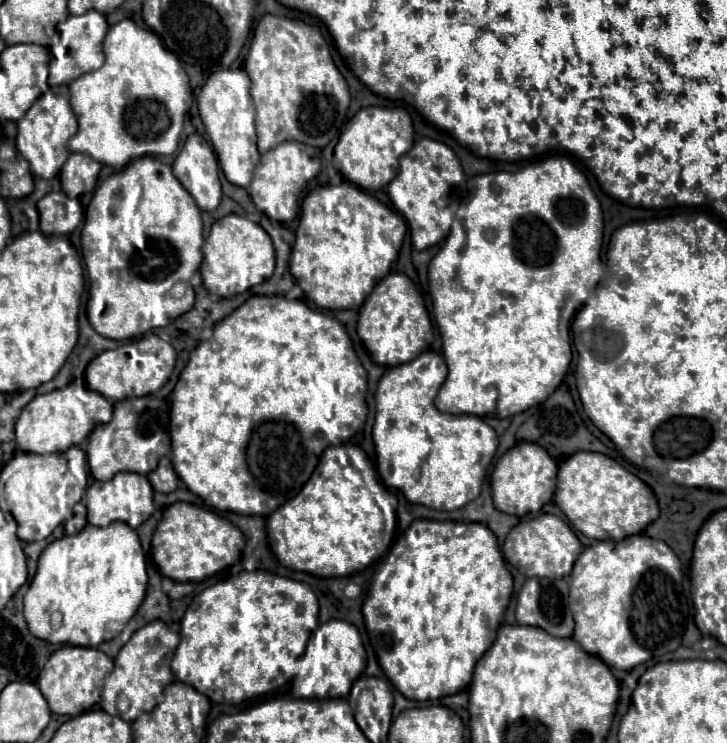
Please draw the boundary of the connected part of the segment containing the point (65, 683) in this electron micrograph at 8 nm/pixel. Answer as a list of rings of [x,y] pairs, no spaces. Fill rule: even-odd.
[[[65,645],[57,649],[45,663],[39,675],[39,689],[45,695],[53,713],[79,715],[91,709],[101,699],[105,677],[111,675],[111,671],[113,671],[113,659],[107,657],[103,651],[93,649],[93,647]]]

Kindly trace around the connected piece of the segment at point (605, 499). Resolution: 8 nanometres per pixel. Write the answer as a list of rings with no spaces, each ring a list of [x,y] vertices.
[[[579,451],[565,463],[561,463],[557,473],[555,503],[577,531],[581,531],[589,539],[599,541],[617,541],[643,533],[645,527],[659,515],[657,499],[649,485],[629,473],[615,459],[589,451]]]

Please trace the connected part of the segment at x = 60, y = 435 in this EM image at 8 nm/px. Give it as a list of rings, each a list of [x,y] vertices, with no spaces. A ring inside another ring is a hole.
[[[67,385],[63,389],[49,391],[45,395],[37,395],[21,413],[15,435],[19,449],[29,453],[57,453],[65,451],[73,445],[81,445],[93,433],[93,429],[101,423],[109,423],[113,415],[113,403],[105,399],[101,393],[89,391],[85,385]]]

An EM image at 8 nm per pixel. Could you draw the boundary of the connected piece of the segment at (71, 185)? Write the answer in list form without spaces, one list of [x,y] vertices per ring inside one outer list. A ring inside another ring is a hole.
[[[71,153],[61,169],[61,187],[67,197],[79,197],[95,191],[101,163],[83,153]]]

